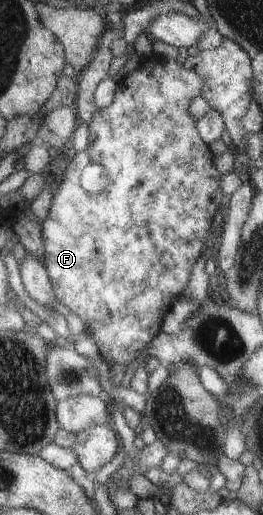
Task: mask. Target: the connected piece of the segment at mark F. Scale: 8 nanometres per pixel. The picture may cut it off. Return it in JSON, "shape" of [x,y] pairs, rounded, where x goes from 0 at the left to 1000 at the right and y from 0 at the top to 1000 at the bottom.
{"shape":[[[593,107],[540,113],[513,136],[475,144],[445,161],[445,175],[411,206],[369,210],[335,239],[331,285],[285,295],[236,338],[221,361],[202,363],[183,414],[163,427],[152,462],[163,474],[163,513],[209,581],[316,625],[323,645],[346,649],[376,689],[407,711],[452,711],[464,720],[521,695],[567,660],[601,649],[612,621],[654,584],[688,571],[719,548],[722,524],[772,485],[772,466],[787,458],[810,419],[840,400],[852,379],[833,365],[837,338],[817,330],[806,297],[741,250],[741,237],[719,227],[715,204],[764,183],[772,163],[749,144],[703,136],[669,117],[631,117]]]}

